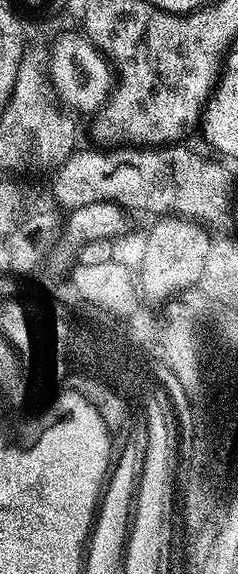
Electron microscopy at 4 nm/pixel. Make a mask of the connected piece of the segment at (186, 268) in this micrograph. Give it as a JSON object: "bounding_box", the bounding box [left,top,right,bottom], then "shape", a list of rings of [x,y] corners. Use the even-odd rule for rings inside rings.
{"bounding_box":[140,215,211,298],"shape":[[[167,215],[165,218],[155,219],[154,229],[146,236],[146,245],[142,248],[142,276],[140,272],[140,284],[150,296],[162,296],[170,298],[182,291],[192,287],[199,278],[204,263],[207,263],[207,239],[211,233],[201,225],[191,220],[185,220],[181,216]]]}

